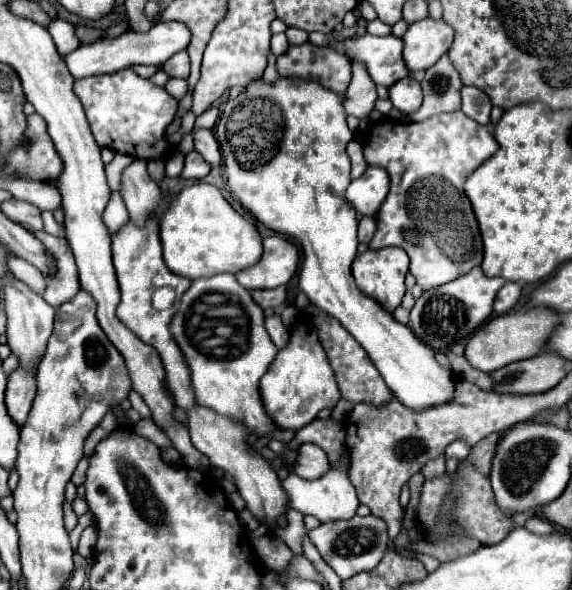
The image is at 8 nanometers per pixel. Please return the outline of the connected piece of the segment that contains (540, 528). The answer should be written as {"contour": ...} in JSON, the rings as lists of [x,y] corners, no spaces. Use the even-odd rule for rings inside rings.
{"contour":[[[534,516],[532,520],[528,520],[528,528],[534,530],[534,534],[550,534],[554,530],[554,526],[548,520],[538,518],[538,516]],[[532,522],[534,522],[534,526],[532,526]]]}

